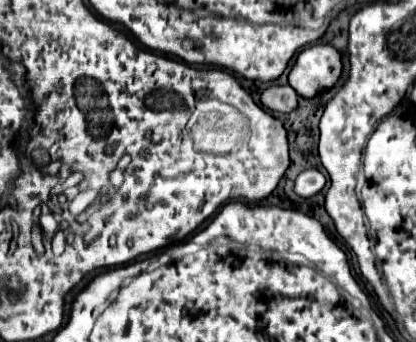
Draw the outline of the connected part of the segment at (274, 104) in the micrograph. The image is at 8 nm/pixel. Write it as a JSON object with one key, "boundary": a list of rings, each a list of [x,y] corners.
{"boundary":[[[287,84],[287,86],[269,86],[267,90],[263,90],[261,94],[261,104],[265,108],[269,108],[271,112],[281,112],[281,114],[289,114],[297,108],[297,100],[299,94]]]}

